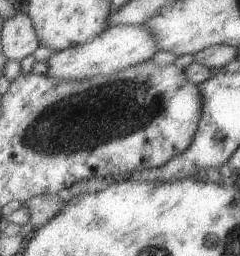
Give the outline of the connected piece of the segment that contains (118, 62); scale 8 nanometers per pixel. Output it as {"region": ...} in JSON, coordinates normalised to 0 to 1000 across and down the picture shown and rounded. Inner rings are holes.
{"region":[[[488,94],[446,105],[388,156],[258,199],[225,199],[196,234],[188,297],[246,305],[246,313],[346,313],[400,297],[446,297],[475,281],[504,281],[625,230],[663,195],[646,141],[621,125],[613,102]]]}

